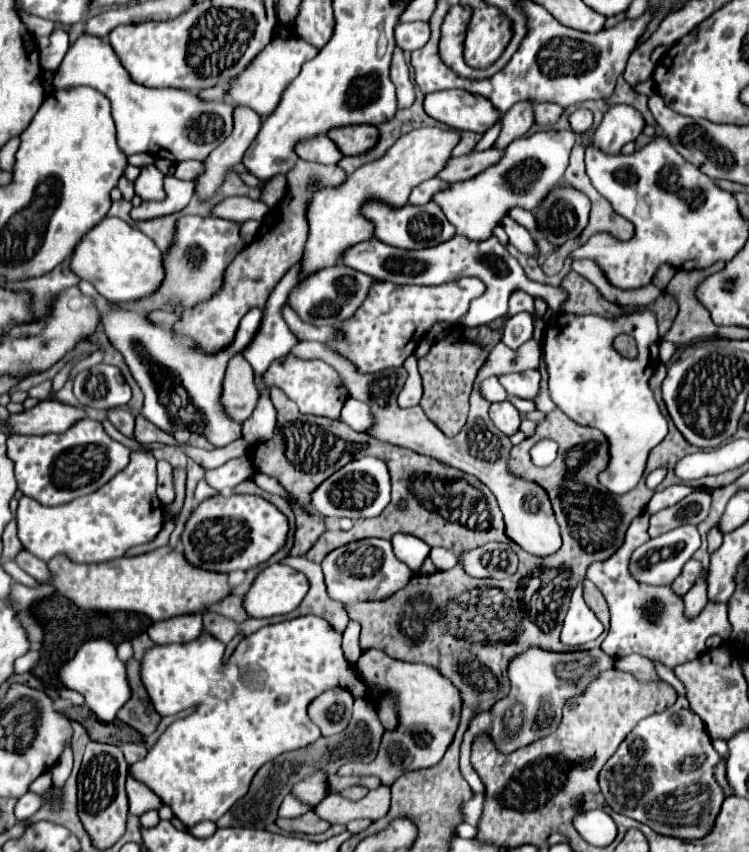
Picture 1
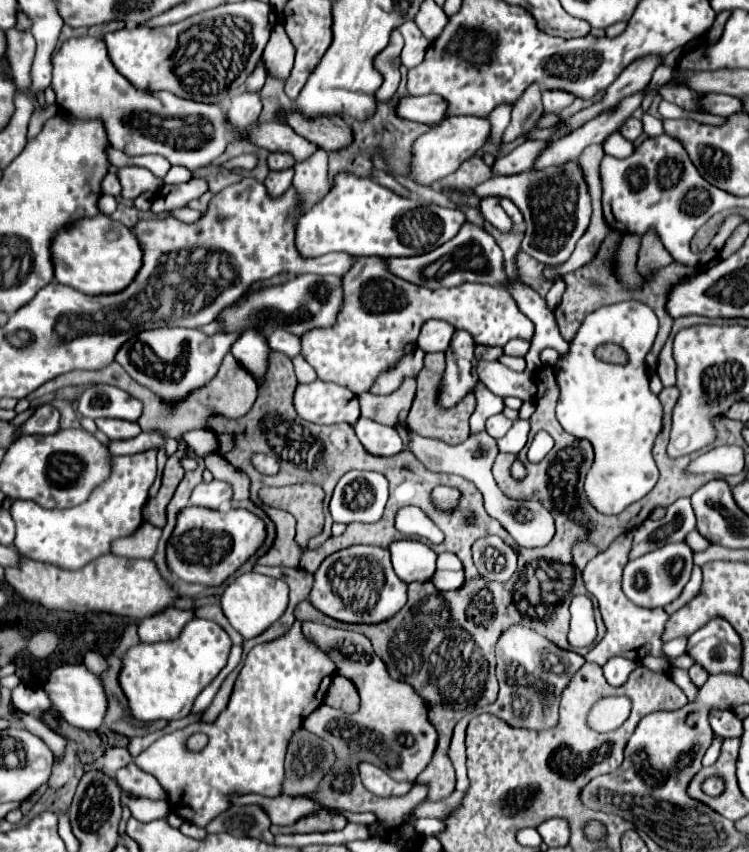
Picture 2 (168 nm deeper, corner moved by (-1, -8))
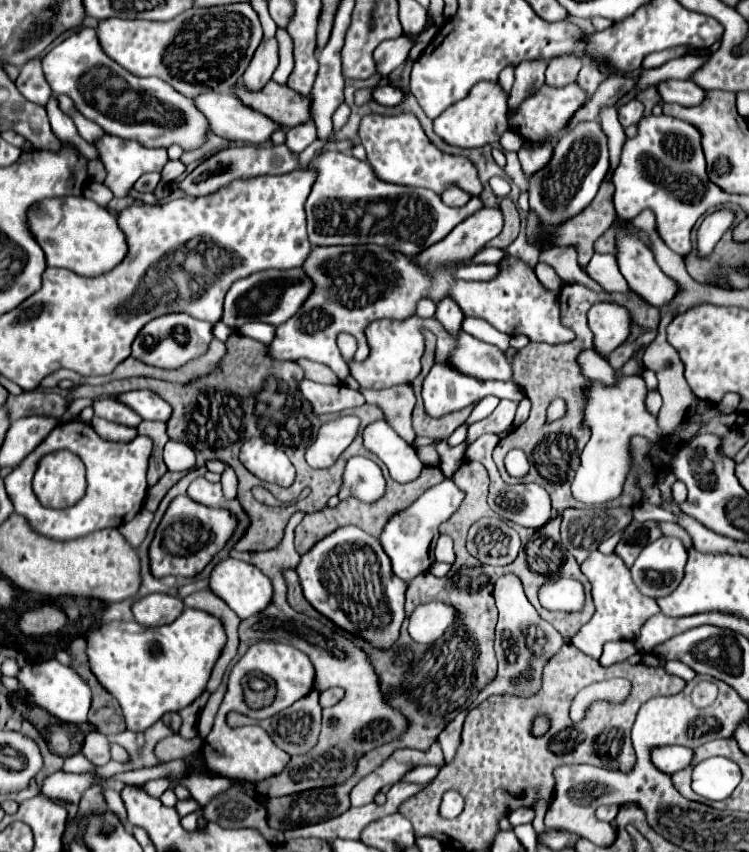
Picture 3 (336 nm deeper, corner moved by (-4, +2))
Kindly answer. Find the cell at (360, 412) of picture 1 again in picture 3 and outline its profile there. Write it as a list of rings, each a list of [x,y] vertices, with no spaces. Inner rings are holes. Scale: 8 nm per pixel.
[[[385,421],[371,423],[363,431],[363,439],[365,447],[387,465],[391,479],[397,483],[411,483],[425,469],[415,449],[409,447]]]

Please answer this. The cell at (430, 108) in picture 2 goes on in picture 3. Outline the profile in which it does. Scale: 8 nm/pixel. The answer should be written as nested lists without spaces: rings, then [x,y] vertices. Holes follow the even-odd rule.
[[[377,85],[377,87],[373,87],[373,93],[371,95],[373,95],[373,99],[377,103],[389,105],[389,107],[397,105],[399,101],[403,101],[403,93],[399,93],[399,89],[395,89],[391,85]]]

